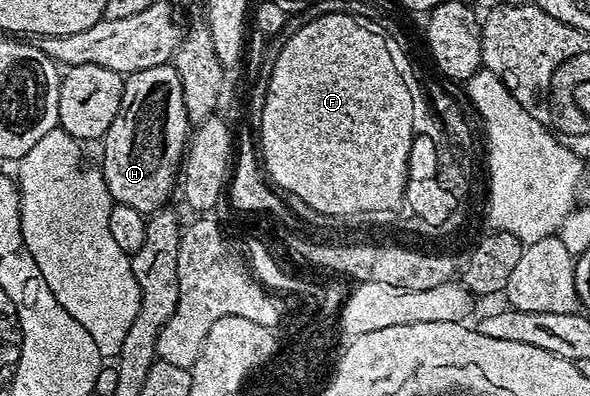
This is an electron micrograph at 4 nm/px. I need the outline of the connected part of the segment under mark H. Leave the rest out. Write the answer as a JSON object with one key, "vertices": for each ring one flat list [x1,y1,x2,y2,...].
{"vertices":[[163,63,157,67,150,69,142,69,141,71,133,71,124,81,124,92,122,93,122,101,118,113,114,117,114,121,110,125,110,129,104,135,102,146,104,146,104,163,102,162,102,170,104,180,108,186,108,191,112,194,113,200,122,205,130,205,134,209,138,209,141,213,155,213,165,206,164,203,172,195,172,190,177,190,178,176,182,171,182,164,186,154,186,148,190,142,190,124,188,114,186,113,186,101,184,100,184,90,182,89,182,81,178,77,175,66]]}

